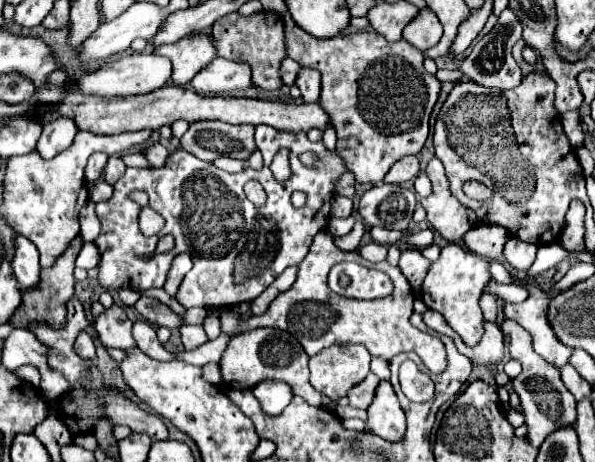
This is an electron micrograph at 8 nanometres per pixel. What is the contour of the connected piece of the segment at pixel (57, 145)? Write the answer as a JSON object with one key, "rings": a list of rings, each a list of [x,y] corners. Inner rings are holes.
{"rings":[[[59,117],[55,121],[49,121],[43,127],[43,135],[37,143],[37,151],[45,157],[51,159],[63,149],[67,149],[73,143],[73,137],[77,135],[77,125],[69,117]]]}

